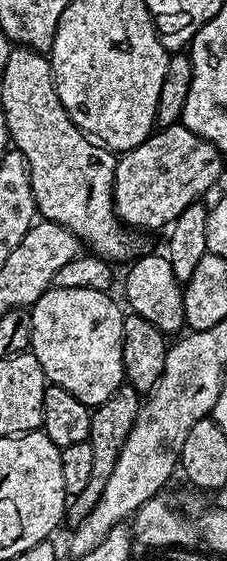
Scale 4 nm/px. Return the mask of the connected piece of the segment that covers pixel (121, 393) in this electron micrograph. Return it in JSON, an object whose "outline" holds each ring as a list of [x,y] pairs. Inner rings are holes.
{"outline":[[[123,385],[119,387],[118,392],[108,401],[104,401],[99,407],[93,408],[90,413],[90,438],[92,445],[92,481],[88,481],[88,486],[80,494],[73,496],[69,500],[64,516],[65,522],[70,525],[77,525],[88,517],[88,513],[100,499],[100,493],[104,491],[106,479],[112,477],[112,469],[116,467],[116,457],[120,457],[120,449],[124,441],[128,441],[128,433],[132,431],[132,425],[136,423],[138,410],[141,409],[143,400],[140,398],[140,392],[135,387]]]}

